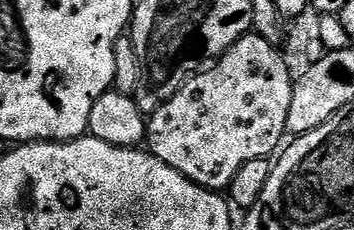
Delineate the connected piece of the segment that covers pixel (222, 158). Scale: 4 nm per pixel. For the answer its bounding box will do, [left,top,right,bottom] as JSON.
[145,32,295,192]

